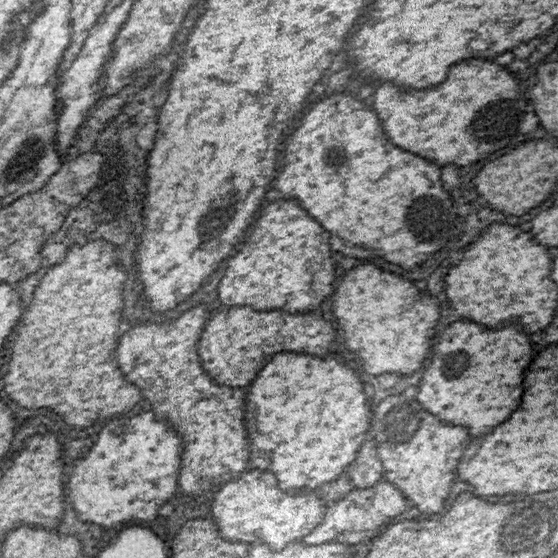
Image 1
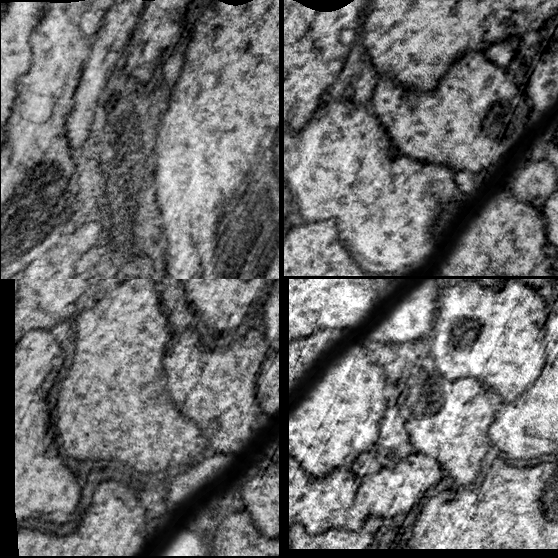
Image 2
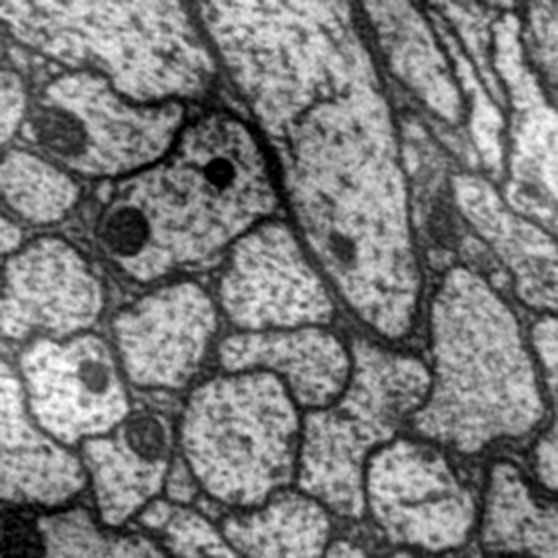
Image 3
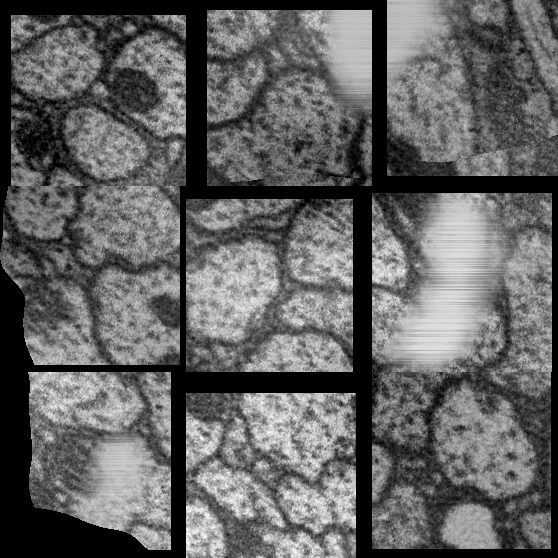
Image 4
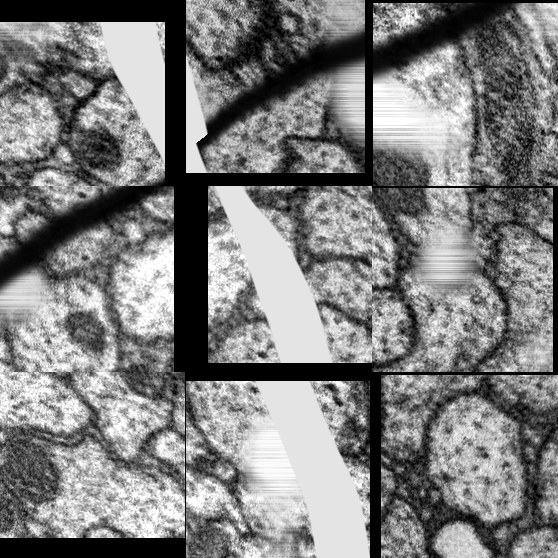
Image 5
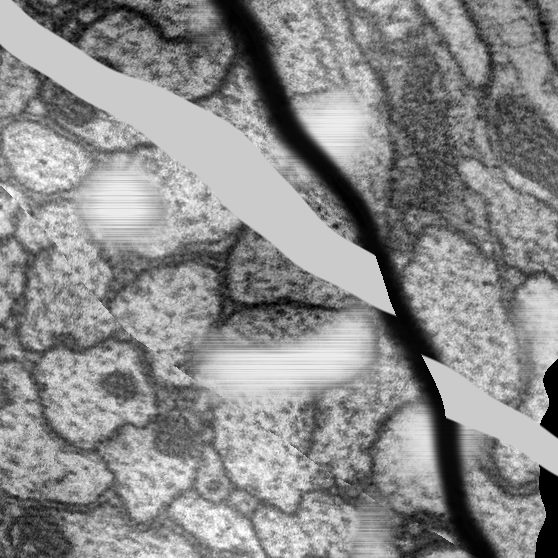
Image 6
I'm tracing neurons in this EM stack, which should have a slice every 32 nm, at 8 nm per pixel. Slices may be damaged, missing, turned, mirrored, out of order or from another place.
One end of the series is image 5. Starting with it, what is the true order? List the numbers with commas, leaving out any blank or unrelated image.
5, 2, 6, 4, 1, 3

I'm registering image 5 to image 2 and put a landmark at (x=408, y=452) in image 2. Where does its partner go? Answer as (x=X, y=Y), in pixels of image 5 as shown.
(x=179, y=432)

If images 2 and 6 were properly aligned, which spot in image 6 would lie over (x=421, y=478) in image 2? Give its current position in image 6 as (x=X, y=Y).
(x=186, y=512)

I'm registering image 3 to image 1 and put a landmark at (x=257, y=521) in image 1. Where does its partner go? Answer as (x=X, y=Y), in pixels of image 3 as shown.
(x=285, y=537)

